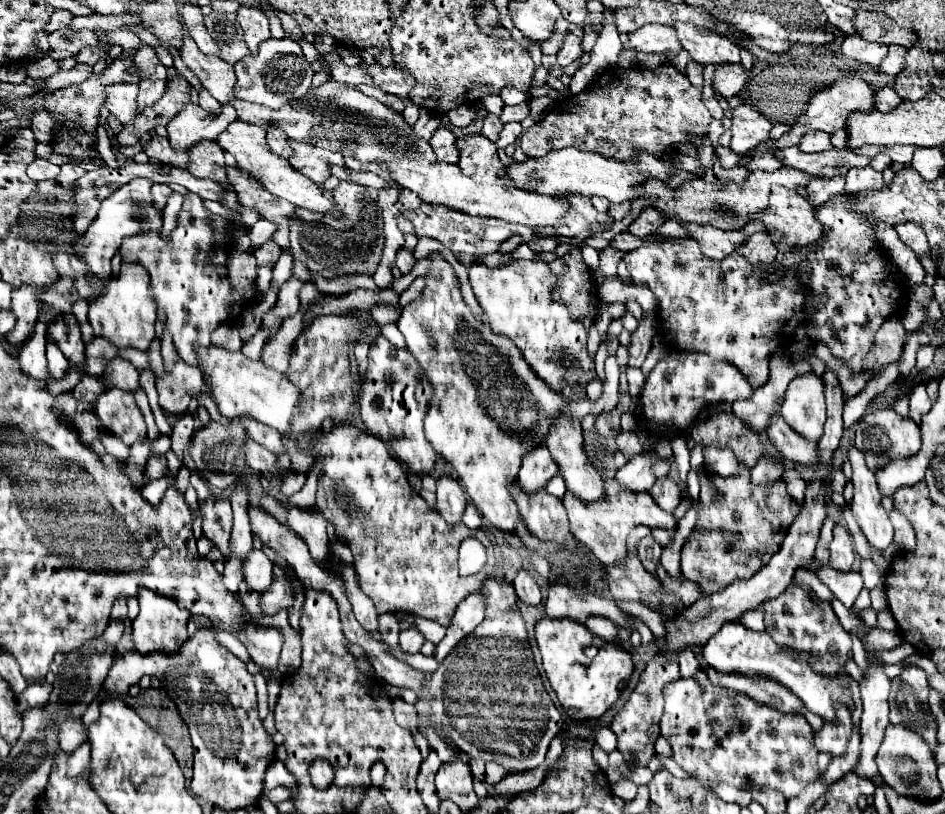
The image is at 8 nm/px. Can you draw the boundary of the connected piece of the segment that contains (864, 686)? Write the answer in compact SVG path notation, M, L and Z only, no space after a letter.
M866 652L866 660L868 660L868 668L864 670L864 678L858 682L860 686L860 694L862 694L862 724L860 724L860 732L862 732L862 748L860 748L860 762L858 766L854 768L854 772L862 778L874 778L878 774L878 768L876 768L876 762L874 762L874 756L878 752L878 746L884 738L884 730L886 726L890 724L888 720L888 692L890 692L890 680L884 672L884 662L872 654L872 652Z

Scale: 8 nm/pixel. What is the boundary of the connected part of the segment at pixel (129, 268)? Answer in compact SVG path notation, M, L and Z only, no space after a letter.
M122 264L118 276L110 276L104 282L102 294L90 304L88 320L94 328L96 336L102 336L114 342L118 348L138 348L148 350L154 340L154 324L156 324L156 306L150 290L150 276L146 268L140 264Z

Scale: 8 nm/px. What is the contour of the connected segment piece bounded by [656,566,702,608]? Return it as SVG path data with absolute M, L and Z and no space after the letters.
M658 566L656 576L660 578L660 582L664 584L666 590L674 592L674 594L682 600L682 606L684 606L684 608L688 608L690 604L694 604L694 602L702 596L702 594L698 592L698 588L696 588L694 582L690 582L690 580L674 580L674 578L670 578L670 576L664 572L662 566Z

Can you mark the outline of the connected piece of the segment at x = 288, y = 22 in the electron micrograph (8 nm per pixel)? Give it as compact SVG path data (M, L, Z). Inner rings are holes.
M276 12L276 16L282 20L282 28L284 28L286 32L292 32L294 36L298 36L298 38L304 38L304 34L300 32L298 24L294 22L294 18L290 18L290 16L288 16L288 14L284 14L284 12Z

